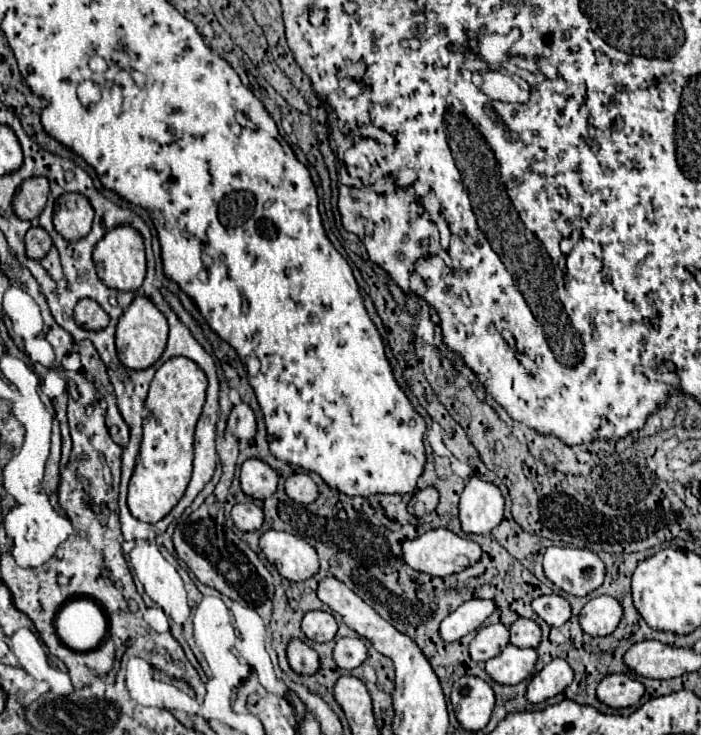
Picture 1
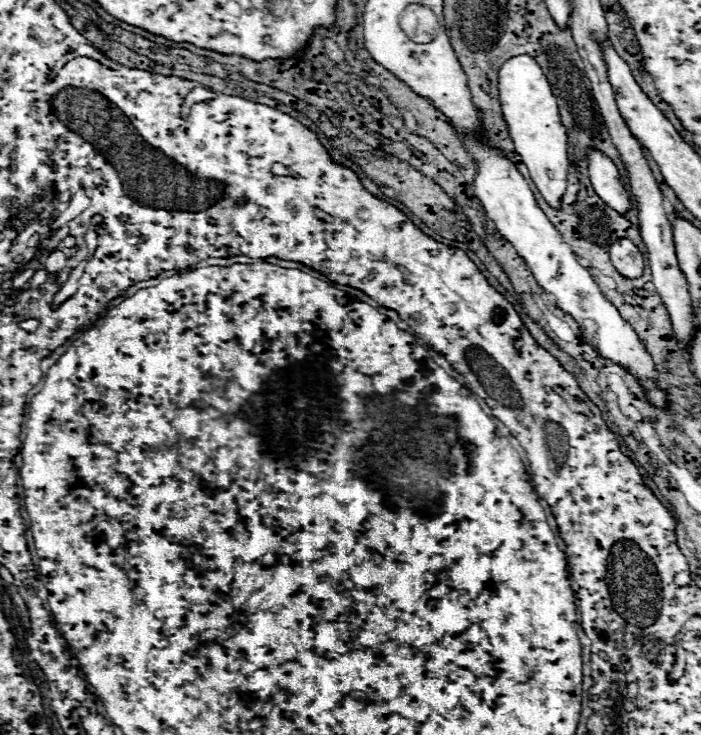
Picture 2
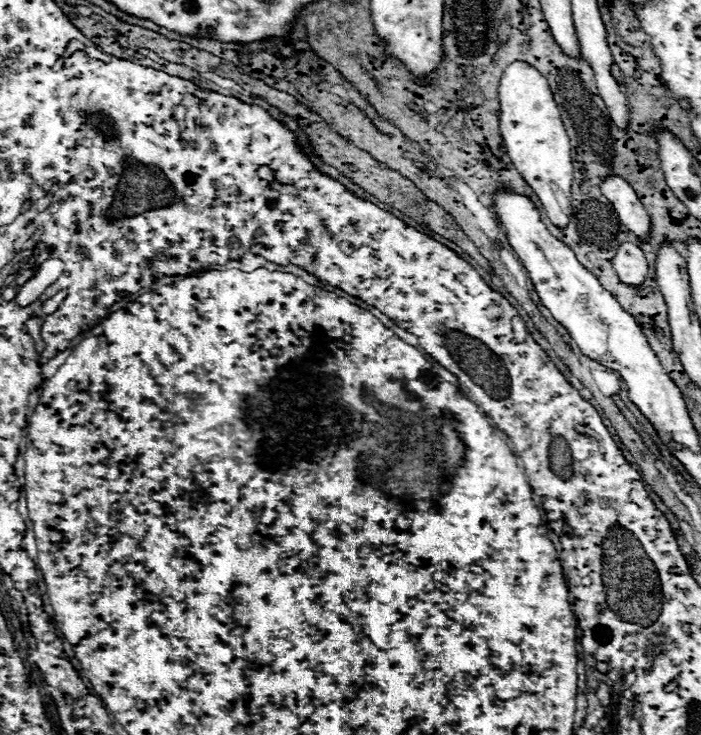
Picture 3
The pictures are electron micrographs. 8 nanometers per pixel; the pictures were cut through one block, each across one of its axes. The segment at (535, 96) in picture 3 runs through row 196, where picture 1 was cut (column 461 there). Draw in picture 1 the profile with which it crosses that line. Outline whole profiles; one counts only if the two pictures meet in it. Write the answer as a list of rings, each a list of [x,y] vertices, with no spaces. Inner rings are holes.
[[[446,528],[430,530],[430,532],[422,534],[416,540],[404,542],[402,552],[404,552],[404,560],[406,560],[408,566],[412,566],[418,572],[430,574],[430,576],[450,576],[454,572],[462,572],[464,568],[476,564],[480,554],[482,554],[482,550],[476,542],[472,542],[468,538],[460,538],[460,536],[456,536],[454,532],[450,532]]]

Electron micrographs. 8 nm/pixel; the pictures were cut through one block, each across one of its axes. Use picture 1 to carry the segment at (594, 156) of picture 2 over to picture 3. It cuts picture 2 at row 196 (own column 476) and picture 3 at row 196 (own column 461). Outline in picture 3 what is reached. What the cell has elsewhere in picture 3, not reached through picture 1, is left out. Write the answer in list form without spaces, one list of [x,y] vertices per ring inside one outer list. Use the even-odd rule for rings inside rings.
[[[610,176],[602,182],[602,194],[614,204],[620,222],[632,234],[636,234],[640,240],[646,242],[650,238],[652,220],[646,212],[646,206],[640,202],[638,194],[634,192],[634,188],[626,180],[618,176]]]

